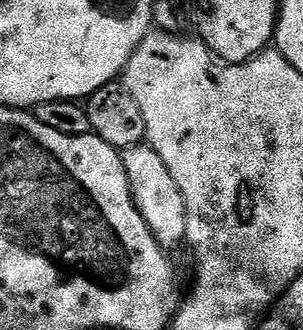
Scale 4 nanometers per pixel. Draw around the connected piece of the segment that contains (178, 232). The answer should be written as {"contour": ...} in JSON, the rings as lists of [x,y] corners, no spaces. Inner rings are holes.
{"contour":[[[142,142],[133,148],[124,149],[123,159],[133,201],[139,214],[143,214],[154,238],[162,246],[182,243],[185,240],[185,227],[187,226],[183,194],[179,186],[175,186],[175,178],[171,178],[171,170],[167,170],[163,158],[159,158],[159,154],[155,154],[155,150],[150,148],[148,143]]]}

